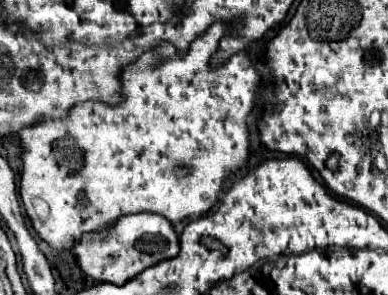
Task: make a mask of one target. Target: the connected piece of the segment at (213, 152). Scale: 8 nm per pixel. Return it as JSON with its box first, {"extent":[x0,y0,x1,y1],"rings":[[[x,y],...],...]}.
{"extent":[17,22,261,250],"rings":[[[215,22],[207,34],[189,44],[185,54],[177,54],[177,48],[169,42],[159,42],[121,70],[121,92],[125,94],[119,106],[79,102],[65,118],[41,118],[41,122],[17,132],[23,160],[19,194],[35,232],[53,250],[75,250],[85,234],[101,232],[127,214],[161,212],[175,224],[183,218],[207,214],[217,204],[225,180],[247,166],[249,118],[261,86],[249,48],[233,54],[221,66],[209,66],[221,38],[225,38],[225,26]]]}

